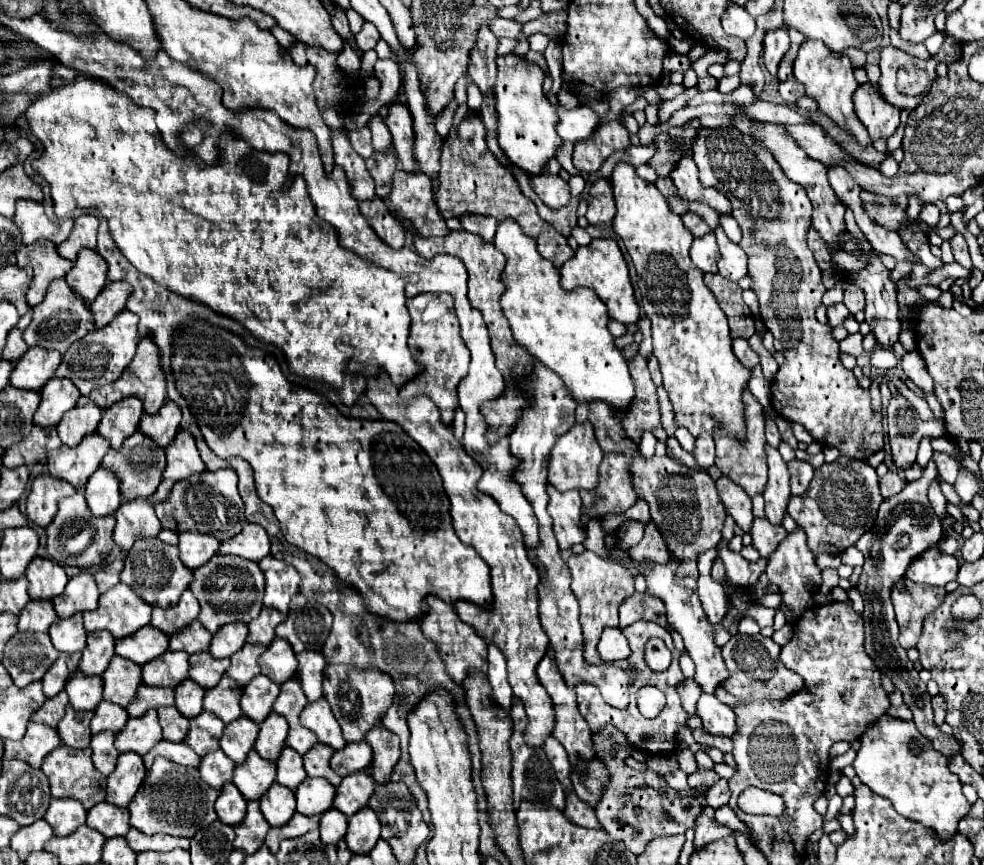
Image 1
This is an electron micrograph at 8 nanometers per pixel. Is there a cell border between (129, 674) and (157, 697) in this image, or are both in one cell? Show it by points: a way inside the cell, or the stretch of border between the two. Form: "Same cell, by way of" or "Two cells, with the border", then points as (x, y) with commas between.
Two cells, with the border (126, 708), (129, 707), (129, 704), (133, 702), (133, 700), (135, 699), (139, 686), (141, 686), (142, 683)

